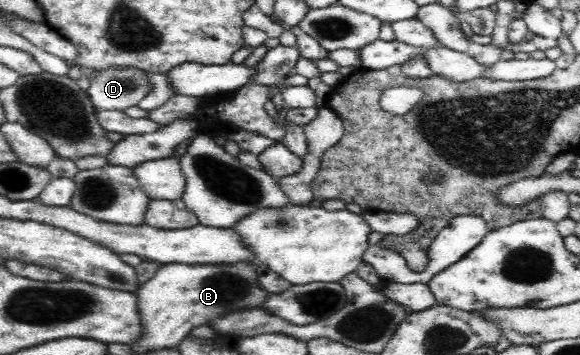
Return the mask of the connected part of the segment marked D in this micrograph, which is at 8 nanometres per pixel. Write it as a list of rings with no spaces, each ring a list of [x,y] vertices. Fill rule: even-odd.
[[[125,65],[90,73],[89,94],[97,111],[124,110],[138,106],[153,89],[147,71]]]

